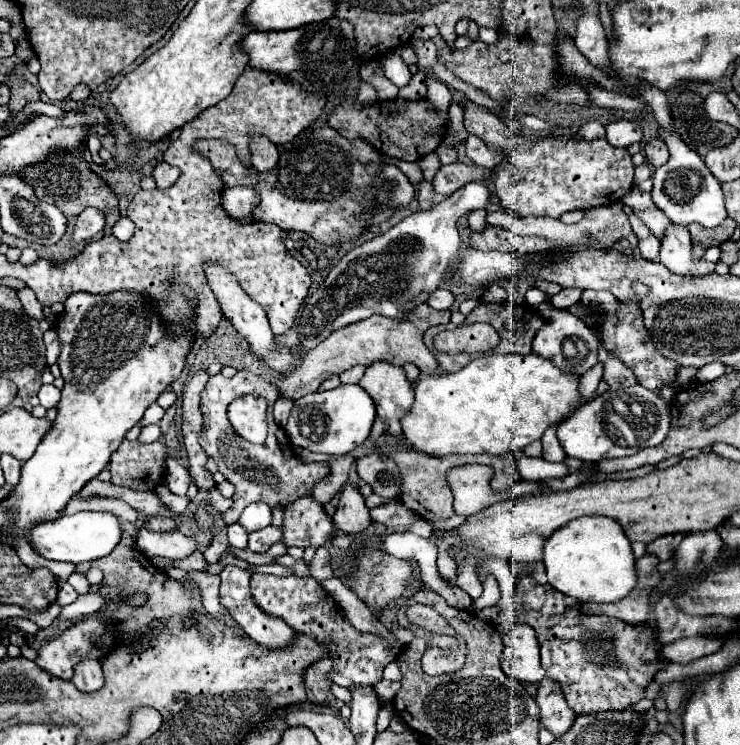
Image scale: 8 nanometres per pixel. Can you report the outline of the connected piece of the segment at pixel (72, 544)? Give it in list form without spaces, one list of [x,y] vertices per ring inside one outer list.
[[[77,512],[73,516],[61,516],[53,522],[37,524],[31,534],[29,542],[33,544],[35,552],[47,560],[61,560],[61,562],[91,562],[111,554],[111,550],[121,540],[121,520],[111,512]]]

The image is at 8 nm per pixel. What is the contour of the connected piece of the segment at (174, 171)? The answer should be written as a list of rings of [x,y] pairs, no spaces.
[[[159,162],[155,166],[155,170],[153,170],[153,178],[157,182],[157,188],[169,188],[169,186],[173,186],[177,182],[179,174],[181,174],[181,170],[177,166],[167,164],[167,162]]]

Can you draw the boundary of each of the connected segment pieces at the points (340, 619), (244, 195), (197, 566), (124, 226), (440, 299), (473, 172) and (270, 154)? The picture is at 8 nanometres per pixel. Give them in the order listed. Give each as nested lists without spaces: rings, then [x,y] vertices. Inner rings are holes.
[[[255,573],[251,576],[251,596],[265,614],[283,618],[293,630],[315,638],[321,646],[325,646],[329,658],[333,660],[333,674],[329,676],[329,680],[343,688],[373,686],[381,680],[383,668],[395,660],[391,644],[377,634],[365,634],[355,630],[341,606],[335,602],[335,598],[327,594],[311,576],[279,577]]]
[[[225,188],[223,190],[223,208],[233,218],[251,218],[253,206],[257,204],[259,196],[251,188]]]
[[[193,552],[189,558],[175,560],[173,566],[181,568],[181,570],[187,570],[187,572],[191,572],[191,570],[205,570],[207,568],[207,560],[205,560],[205,556],[201,552]]]
[[[121,216],[121,218],[117,220],[117,224],[113,226],[113,236],[125,242],[125,240],[129,240],[129,238],[133,236],[133,230],[135,230],[133,222],[131,222],[127,216]]]
[[[437,288],[437,290],[429,296],[427,304],[429,304],[431,308],[435,308],[435,310],[449,310],[449,308],[453,306],[453,294],[451,294],[449,290],[445,290],[445,288]]]
[[[455,162],[449,166],[441,166],[437,176],[433,178],[433,188],[435,188],[435,192],[439,192],[443,196],[451,196],[455,190],[465,186],[467,182],[483,180],[489,174],[491,174],[491,170],[487,170],[487,168],[473,166],[473,164],[467,166],[467,164]]]
[[[251,134],[249,150],[251,150],[251,164],[253,164],[253,168],[257,168],[259,172],[271,170],[271,168],[277,164],[277,160],[279,160],[277,146],[275,146],[269,138],[265,138],[265,136]]]

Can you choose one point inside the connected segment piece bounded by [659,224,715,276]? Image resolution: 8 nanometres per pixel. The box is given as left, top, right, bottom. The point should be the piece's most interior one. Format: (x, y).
(675, 253)

